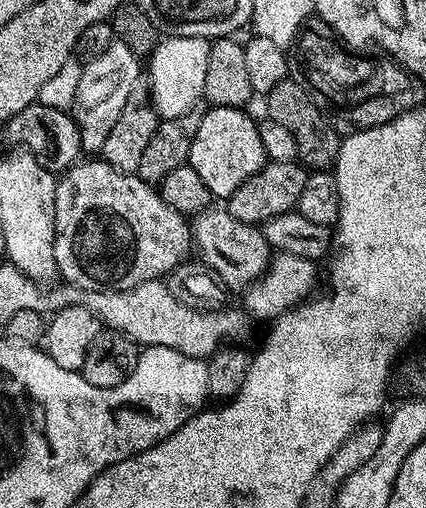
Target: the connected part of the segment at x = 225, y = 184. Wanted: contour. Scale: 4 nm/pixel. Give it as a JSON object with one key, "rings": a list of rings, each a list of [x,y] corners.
{"rings":[[[213,106],[207,107],[202,113],[200,130],[196,130],[196,138],[192,142],[188,163],[196,170],[196,174],[200,174],[204,186],[208,186],[211,197],[229,198],[236,190],[236,186],[240,186],[240,182],[252,178],[252,174],[256,174],[256,170],[260,170],[268,162],[264,154],[264,142],[260,142],[255,117],[250,117],[248,113],[249,111],[241,108],[216,108]]]}

